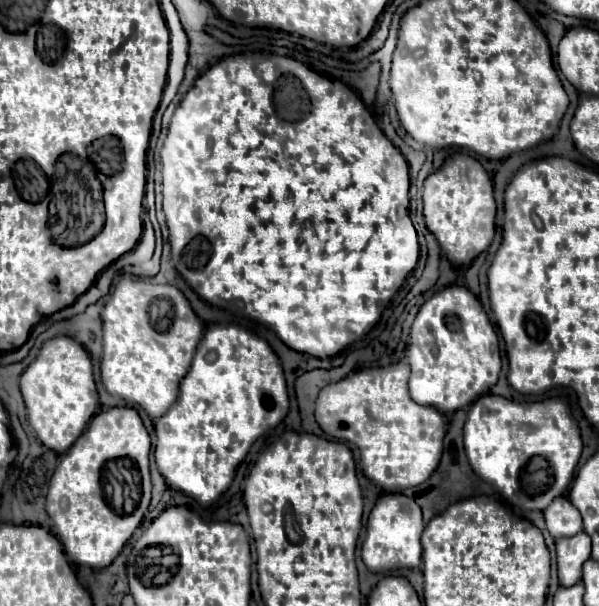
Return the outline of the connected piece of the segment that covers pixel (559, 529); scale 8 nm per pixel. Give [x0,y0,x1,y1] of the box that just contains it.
[544,497,582,539]

